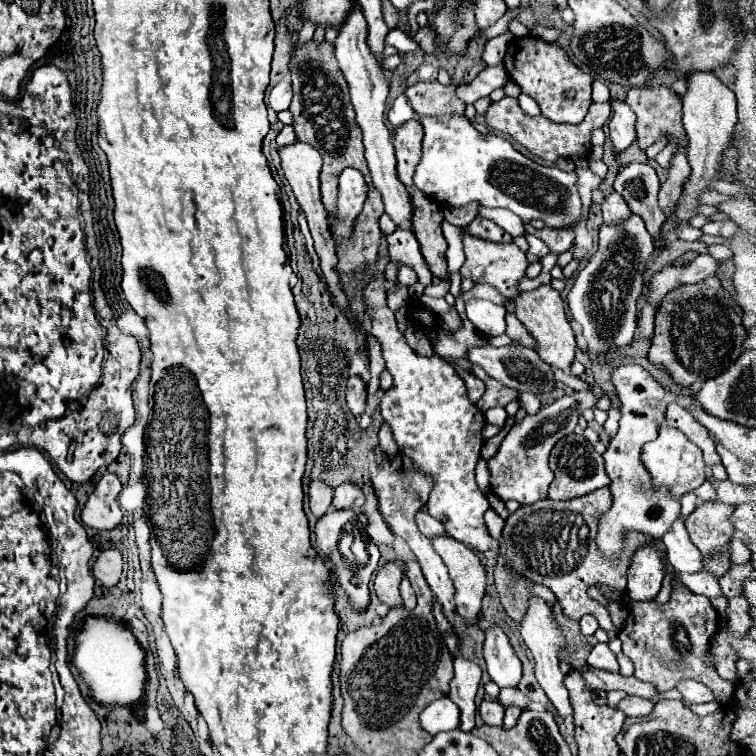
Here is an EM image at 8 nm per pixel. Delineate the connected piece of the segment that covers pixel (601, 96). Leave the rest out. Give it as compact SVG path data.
M597 79L592 83L592 101L593 102L606 102L609 101L610 91L607 85Z

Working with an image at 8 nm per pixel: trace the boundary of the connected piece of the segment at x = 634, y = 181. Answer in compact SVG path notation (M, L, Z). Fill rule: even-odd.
M636 162L624 166L614 180L614 190L624 196L634 214L640 214L644 218L644 224L654 238L658 254L664 252L668 248L666 244L662 244L662 226L666 222L666 216L658 208L656 196L660 190L660 182L654 168Z

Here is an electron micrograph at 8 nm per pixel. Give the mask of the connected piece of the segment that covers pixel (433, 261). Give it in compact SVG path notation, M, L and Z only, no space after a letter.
M414 190L410 198L412 198L412 228L416 240L420 242L420 252L434 276L448 278L446 258L444 258L448 244L442 236L444 212L436 202L432 202L420 190Z

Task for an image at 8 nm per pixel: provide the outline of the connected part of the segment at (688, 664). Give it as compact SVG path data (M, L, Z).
M676 588L664 606L652 602L622 600L630 614L626 626L618 632L622 640L622 652L634 664L634 676L638 680L654 684L658 690L672 690L682 680L698 680L706 684L720 704L728 704L734 694L734 682L718 676L716 668L706 664L706 652L712 636L718 632L718 612L712 608L706 596Z

